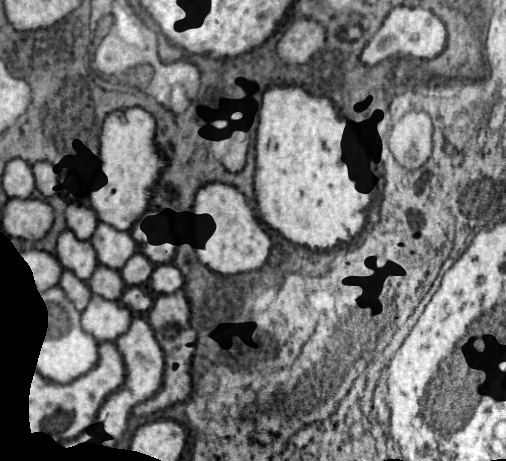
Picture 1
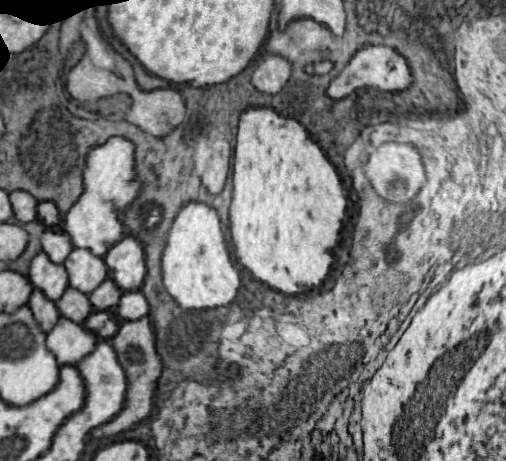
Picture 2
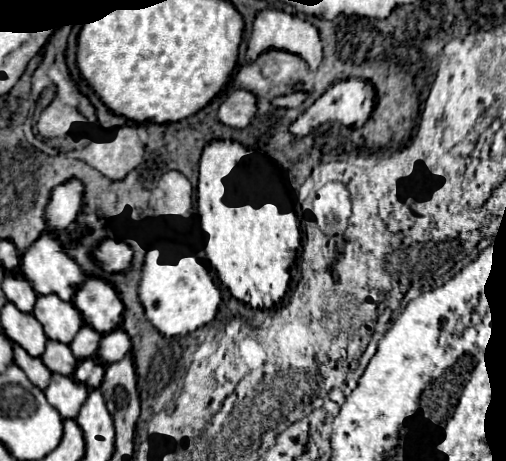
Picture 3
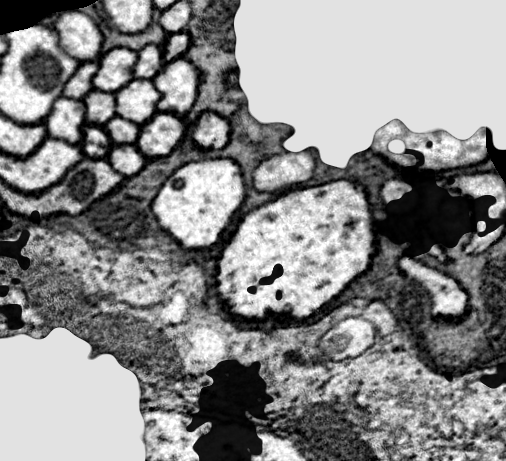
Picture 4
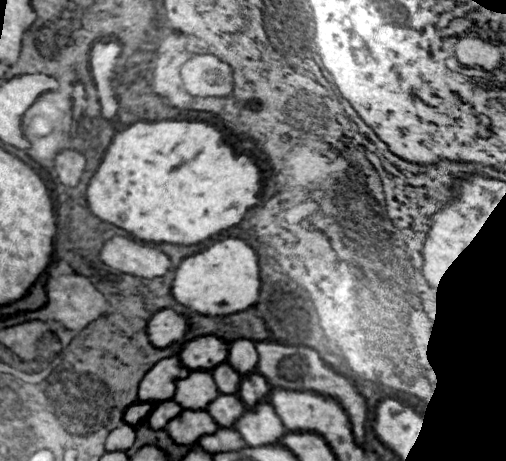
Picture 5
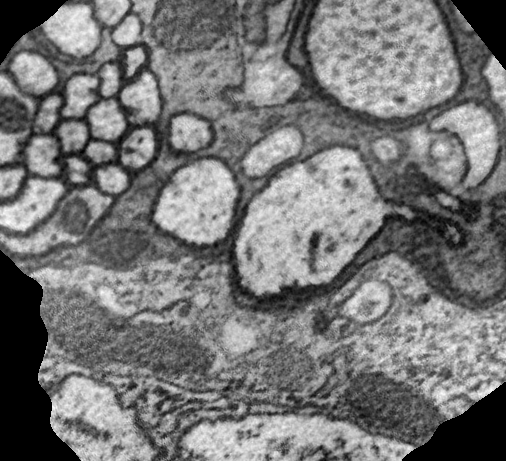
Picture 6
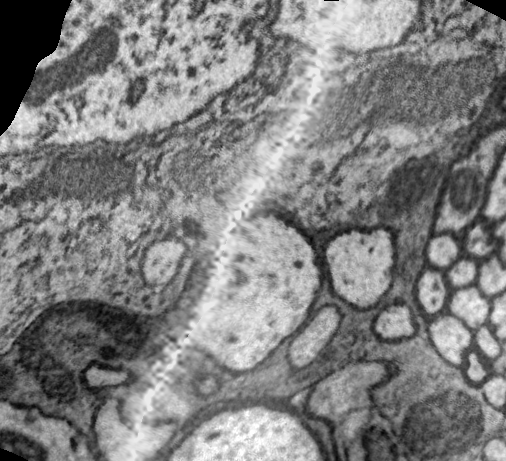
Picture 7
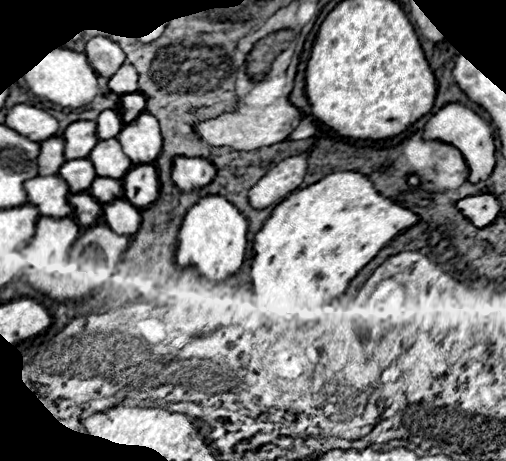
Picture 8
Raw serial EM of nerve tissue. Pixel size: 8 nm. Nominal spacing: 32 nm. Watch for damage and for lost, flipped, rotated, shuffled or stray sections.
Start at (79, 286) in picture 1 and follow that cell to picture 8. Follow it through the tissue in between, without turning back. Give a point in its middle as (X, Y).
(51, 159)

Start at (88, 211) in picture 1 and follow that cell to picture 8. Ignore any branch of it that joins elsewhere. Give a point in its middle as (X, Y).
(108, 125)

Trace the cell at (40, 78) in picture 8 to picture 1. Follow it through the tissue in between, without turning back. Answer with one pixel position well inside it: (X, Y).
(25, 218)

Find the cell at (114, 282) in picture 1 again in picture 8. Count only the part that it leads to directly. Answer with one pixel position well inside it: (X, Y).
(78, 175)

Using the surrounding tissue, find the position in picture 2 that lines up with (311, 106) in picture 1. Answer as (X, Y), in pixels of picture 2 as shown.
(281, 130)

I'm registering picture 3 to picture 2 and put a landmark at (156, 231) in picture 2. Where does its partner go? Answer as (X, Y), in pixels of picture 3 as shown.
(127, 268)

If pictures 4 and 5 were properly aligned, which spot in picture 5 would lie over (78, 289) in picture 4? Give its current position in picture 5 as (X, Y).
(361, 290)

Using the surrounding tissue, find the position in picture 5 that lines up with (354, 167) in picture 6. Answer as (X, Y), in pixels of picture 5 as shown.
(99, 183)

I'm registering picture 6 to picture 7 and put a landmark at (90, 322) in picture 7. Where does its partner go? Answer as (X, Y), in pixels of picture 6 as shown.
(452, 272)

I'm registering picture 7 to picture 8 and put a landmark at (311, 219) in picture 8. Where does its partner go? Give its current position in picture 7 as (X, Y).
(271, 309)

